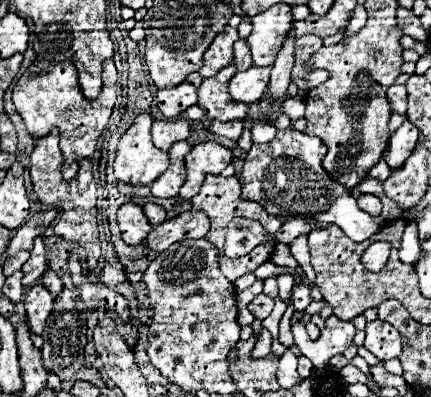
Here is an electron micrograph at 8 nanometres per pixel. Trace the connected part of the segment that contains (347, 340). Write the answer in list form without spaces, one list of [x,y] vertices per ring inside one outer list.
[[[330,316],[326,320],[326,328],[322,330],[320,338],[300,348],[301,354],[312,360],[316,370],[322,370],[328,366],[332,356],[342,354],[352,344],[354,334],[356,334],[356,328],[352,322],[344,322],[336,316]]]

